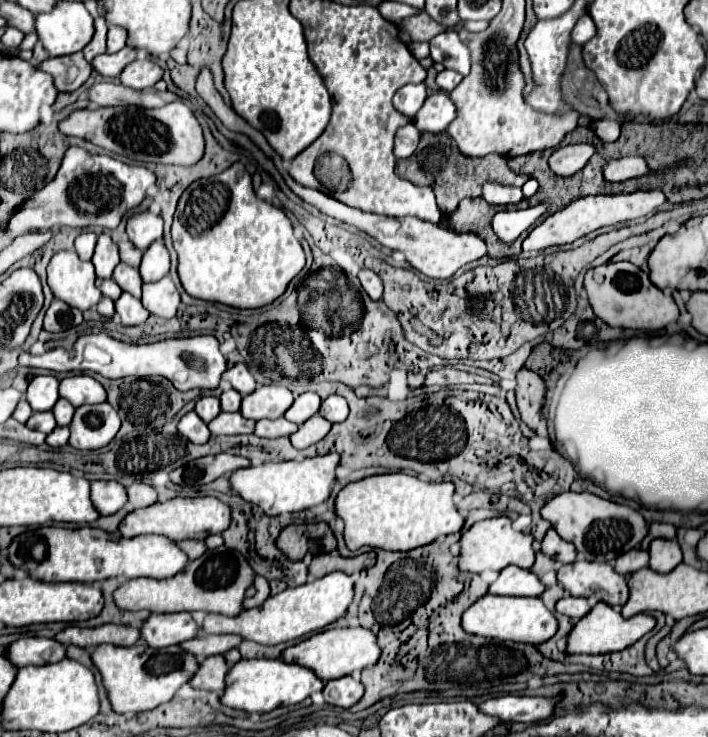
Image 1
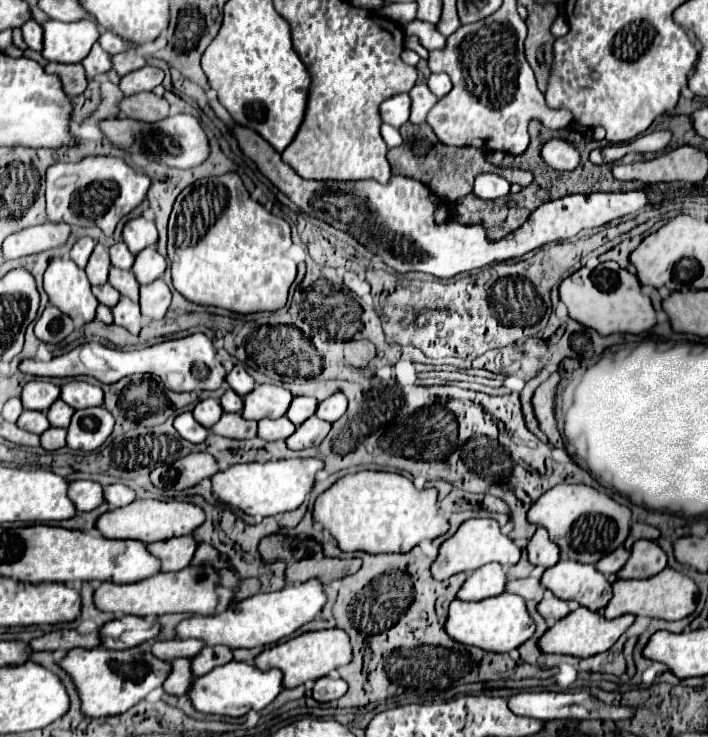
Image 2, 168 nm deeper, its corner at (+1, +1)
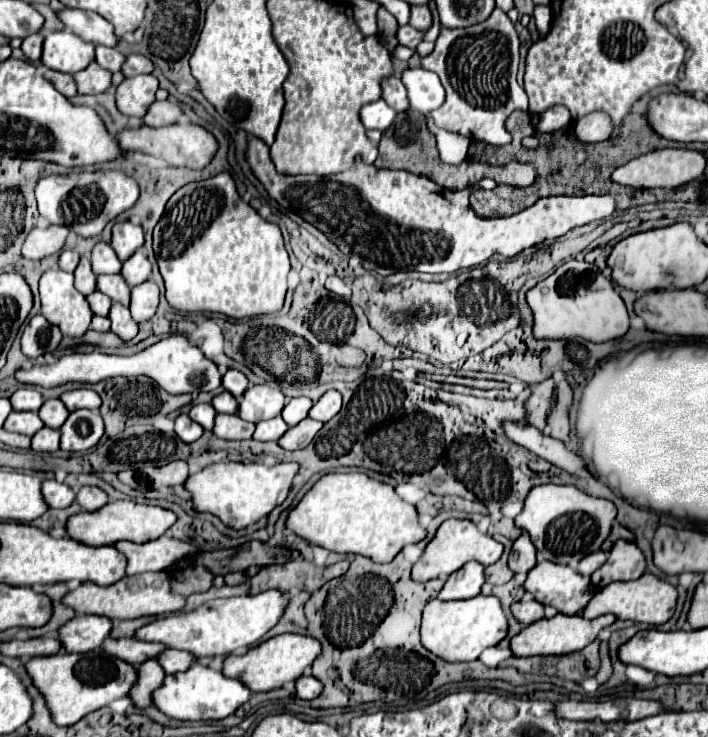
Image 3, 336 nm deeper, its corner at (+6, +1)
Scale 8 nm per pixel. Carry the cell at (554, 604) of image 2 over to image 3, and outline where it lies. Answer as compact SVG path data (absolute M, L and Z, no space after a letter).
M522 598L522 600L518 600L518 602L514 602L510 606L510 610L512 610L514 618L518 622L522 622L524 626L544 618L544 606L540 602L536 602L534 598Z

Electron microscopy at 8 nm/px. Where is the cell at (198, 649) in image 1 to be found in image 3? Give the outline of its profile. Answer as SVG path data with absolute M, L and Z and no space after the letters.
M106 638L100 646L106 654L112 654L112 656L118 656L120 660L126 660L128 664L142 664L144 660L150 660L150 658L156 658L160 650L164 650L166 646L164 644L154 644L154 642L140 642L140 640L134 640L134 638Z

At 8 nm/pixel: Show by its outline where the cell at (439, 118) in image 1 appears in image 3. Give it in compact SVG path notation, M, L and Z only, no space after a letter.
M390 76L390 78L382 80L382 100L386 104L390 104L390 108L394 108L396 112L402 112L408 108L406 90L398 76Z

